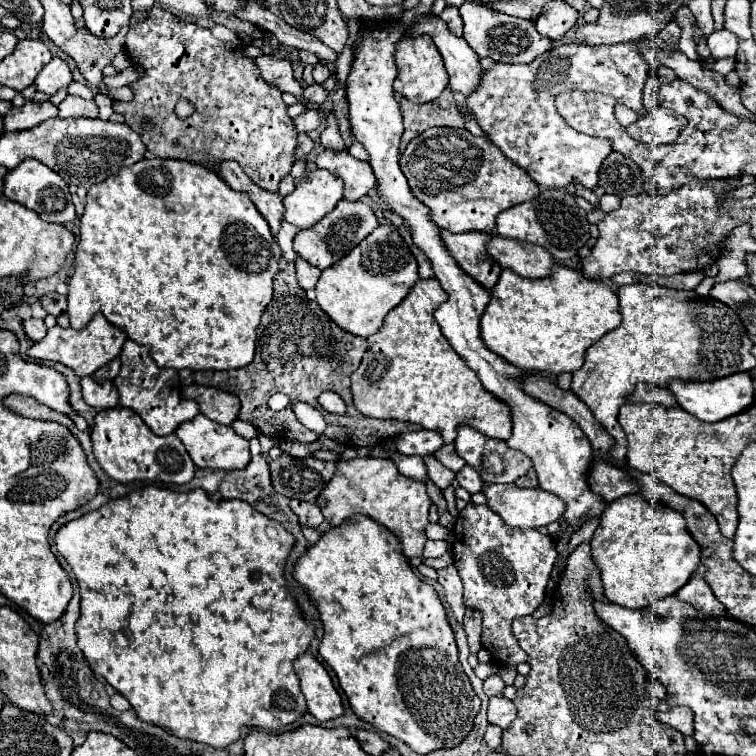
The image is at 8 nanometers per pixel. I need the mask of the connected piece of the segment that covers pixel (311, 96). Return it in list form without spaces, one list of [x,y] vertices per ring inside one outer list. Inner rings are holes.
[[[312,84],[312,86],[308,86],[308,88],[304,90],[304,98],[306,98],[308,102],[322,104],[322,102],[326,102],[328,92],[322,88],[322,84]]]

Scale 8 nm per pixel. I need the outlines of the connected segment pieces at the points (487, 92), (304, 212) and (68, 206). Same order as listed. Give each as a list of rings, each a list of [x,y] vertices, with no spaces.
[[[630,42],[614,46],[564,44],[544,52],[530,64],[494,64],[494,68],[482,70],[482,82],[466,96],[466,106],[488,140],[496,144],[504,156],[524,168],[536,184],[544,188],[568,188],[576,180],[576,184],[594,190],[598,170],[613,151],[611,142],[574,132],[574,128],[566,126],[556,112],[554,96],[566,90],[602,92],[642,112],[644,82],[650,68],[652,66]]]
[[[314,170],[284,198],[284,220],[300,230],[312,228],[342,200],[342,180],[326,170]]]
[[[24,160],[18,168],[10,170],[4,176],[4,196],[8,200],[14,200],[22,206],[26,206],[28,210],[34,210],[44,222],[70,222],[76,220],[76,210],[74,204],[70,200],[70,192],[68,192],[68,184],[48,166],[44,166],[38,160]]]

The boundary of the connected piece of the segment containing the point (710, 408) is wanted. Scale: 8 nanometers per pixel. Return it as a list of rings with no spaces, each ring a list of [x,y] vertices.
[[[738,372],[734,376],[726,376],[712,382],[674,380],[674,382],[668,382],[666,388],[676,396],[676,402],[682,410],[694,414],[698,420],[704,420],[704,422],[718,422],[722,418],[734,416],[750,408],[754,402],[754,388],[752,388],[752,378],[748,372]]]

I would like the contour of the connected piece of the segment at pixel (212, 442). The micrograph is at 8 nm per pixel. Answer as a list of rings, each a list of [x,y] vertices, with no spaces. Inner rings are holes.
[[[198,414],[194,420],[190,422],[184,422],[180,424],[180,428],[176,428],[174,432],[184,448],[188,450],[192,462],[198,466],[198,468],[212,468],[212,470],[242,470],[246,468],[248,460],[250,460],[250,448],[248,448],[248,440],[238,436],[232,426],[224,426],[224,424],[218,424],[202,414]]]

